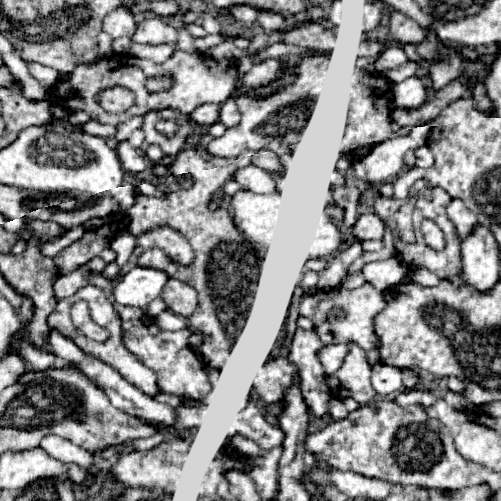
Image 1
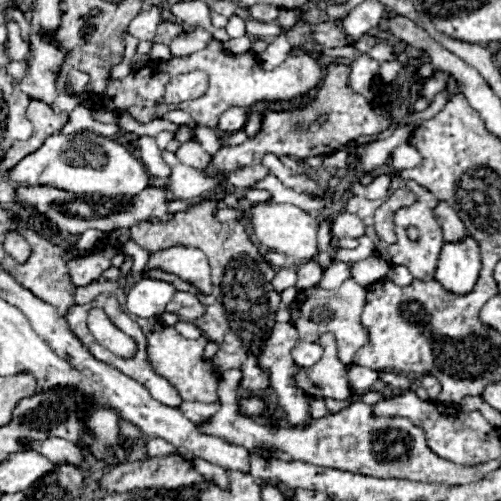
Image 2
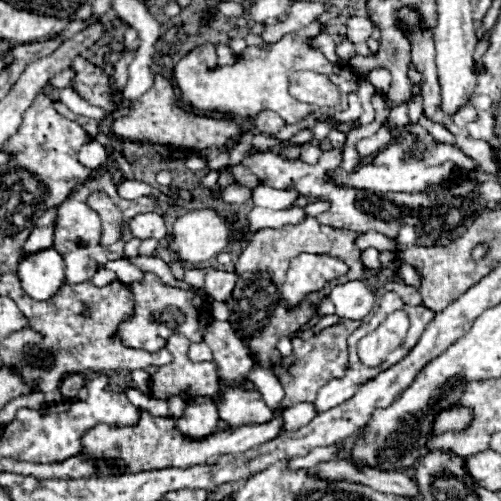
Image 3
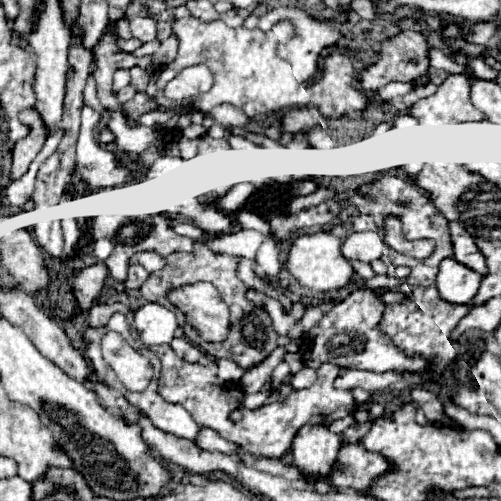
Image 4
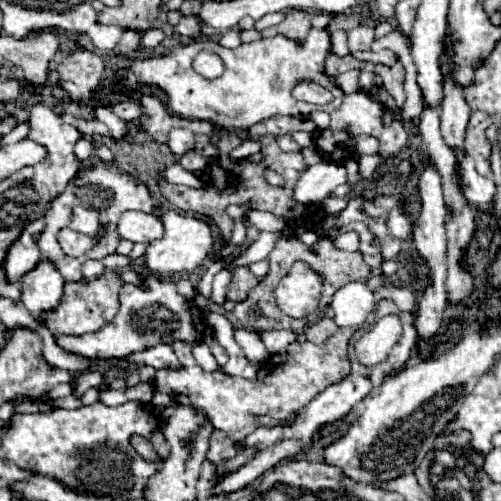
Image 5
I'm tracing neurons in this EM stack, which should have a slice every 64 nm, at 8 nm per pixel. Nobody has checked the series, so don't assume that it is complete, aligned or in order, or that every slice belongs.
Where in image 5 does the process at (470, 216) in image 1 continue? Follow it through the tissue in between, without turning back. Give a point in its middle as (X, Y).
(24, 253)

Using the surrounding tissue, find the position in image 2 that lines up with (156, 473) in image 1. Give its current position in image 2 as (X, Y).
(158, 478)

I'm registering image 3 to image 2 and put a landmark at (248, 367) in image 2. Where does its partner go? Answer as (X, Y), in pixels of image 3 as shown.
(252, 367)

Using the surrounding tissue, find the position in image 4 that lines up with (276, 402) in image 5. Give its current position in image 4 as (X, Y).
(231, 424)

